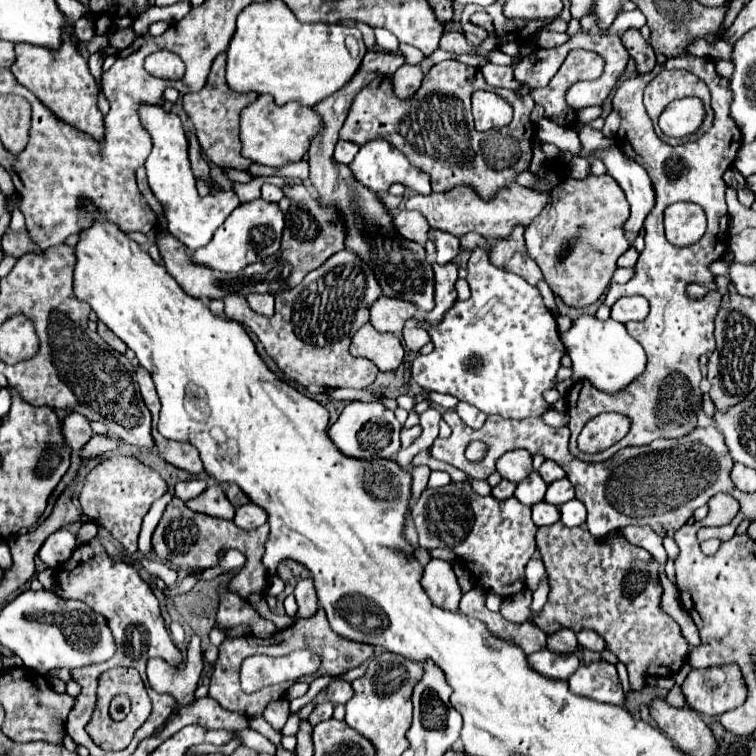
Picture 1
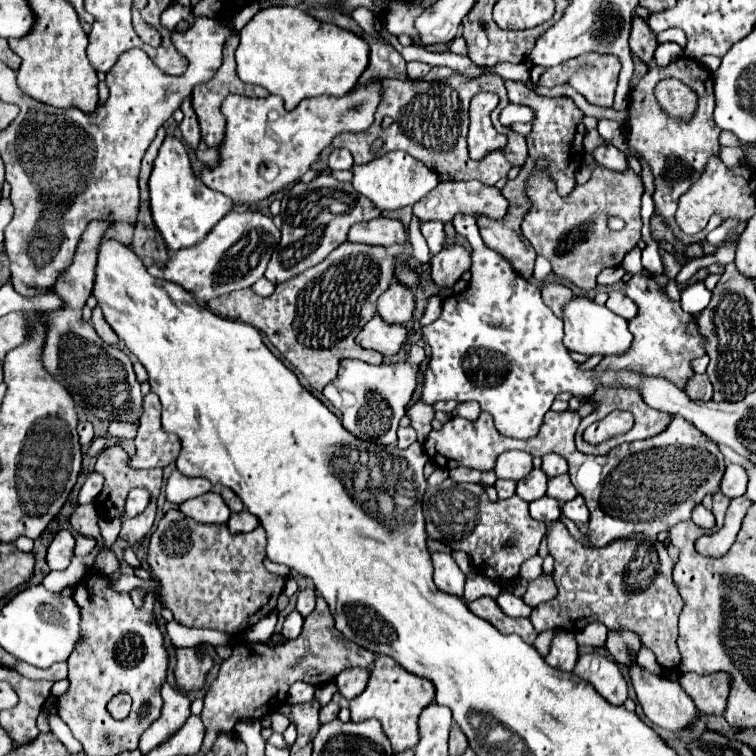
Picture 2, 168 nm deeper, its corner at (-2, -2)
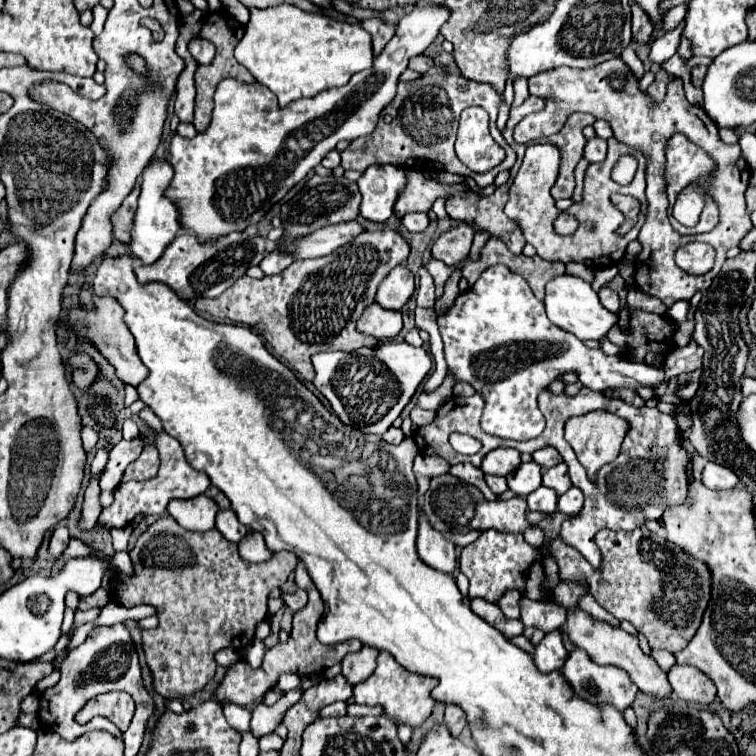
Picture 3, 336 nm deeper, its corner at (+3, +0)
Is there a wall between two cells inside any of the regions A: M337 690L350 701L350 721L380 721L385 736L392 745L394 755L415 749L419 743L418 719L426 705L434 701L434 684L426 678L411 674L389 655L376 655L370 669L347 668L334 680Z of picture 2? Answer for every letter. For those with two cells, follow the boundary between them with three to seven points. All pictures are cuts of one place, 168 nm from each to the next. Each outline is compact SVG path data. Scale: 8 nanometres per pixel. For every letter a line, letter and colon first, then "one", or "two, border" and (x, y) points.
A: two, border (368, 669), (368, 679), (364, 689), (350, 701)

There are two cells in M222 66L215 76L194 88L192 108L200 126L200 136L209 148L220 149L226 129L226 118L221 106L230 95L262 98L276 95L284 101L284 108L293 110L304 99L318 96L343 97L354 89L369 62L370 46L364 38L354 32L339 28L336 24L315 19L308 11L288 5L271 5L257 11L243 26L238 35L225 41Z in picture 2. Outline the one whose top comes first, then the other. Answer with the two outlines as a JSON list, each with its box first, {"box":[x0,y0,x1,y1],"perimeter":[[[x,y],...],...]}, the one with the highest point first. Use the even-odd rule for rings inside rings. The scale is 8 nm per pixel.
[{"box":[237,5,370,110],"perimeter":[[[288,5],[257,11],[238,31],[238,38],[237,77],[244,84],[260,86],[270,95],[281,97],[287,110],[307,98],[345,96],[354,89],[369,62],[370,46],[364,38]]]},{"box":[192,35,270,149],"perimeter":[[[233,35],[233,37],[230,37],[225,41],[225,47],[222,53],[222,66],[217,69],[217,73],[215,73],[215,76],[213,76],[211,80],[198,85],[194,88],[192,93],[192,108],[198,119],[200,136],[202,142],[205,142],[209,148],[220,149],[221,145],[223,145],[226,118],[223,111],[221,111],[221,106],[224,103],[225,98],[228,98],[230,95],[243,95],[252,98],[262,98],[270,95],[269,91],[264,90],[264,88],[251,84],[244,84],[243,81],[237,77],[235,51],[237,45],[239,45],[239,41],[238,35]]]}]

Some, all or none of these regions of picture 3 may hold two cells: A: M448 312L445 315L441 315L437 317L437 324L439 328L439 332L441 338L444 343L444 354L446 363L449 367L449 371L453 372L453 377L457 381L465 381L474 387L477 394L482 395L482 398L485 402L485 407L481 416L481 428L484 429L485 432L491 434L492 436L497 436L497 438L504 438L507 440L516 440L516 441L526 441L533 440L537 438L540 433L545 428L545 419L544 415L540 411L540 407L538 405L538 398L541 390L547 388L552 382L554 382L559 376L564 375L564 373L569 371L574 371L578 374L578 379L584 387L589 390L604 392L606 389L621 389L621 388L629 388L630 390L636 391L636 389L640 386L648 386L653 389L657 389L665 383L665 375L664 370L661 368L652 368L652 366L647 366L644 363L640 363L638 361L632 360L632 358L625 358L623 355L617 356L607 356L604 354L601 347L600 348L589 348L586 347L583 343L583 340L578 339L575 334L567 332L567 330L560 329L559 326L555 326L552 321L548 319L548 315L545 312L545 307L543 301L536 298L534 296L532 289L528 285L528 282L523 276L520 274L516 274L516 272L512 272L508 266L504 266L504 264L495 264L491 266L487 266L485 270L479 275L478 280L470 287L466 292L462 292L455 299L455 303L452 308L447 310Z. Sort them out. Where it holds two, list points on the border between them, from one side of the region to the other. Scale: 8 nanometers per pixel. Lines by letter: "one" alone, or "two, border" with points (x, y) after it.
A: one

